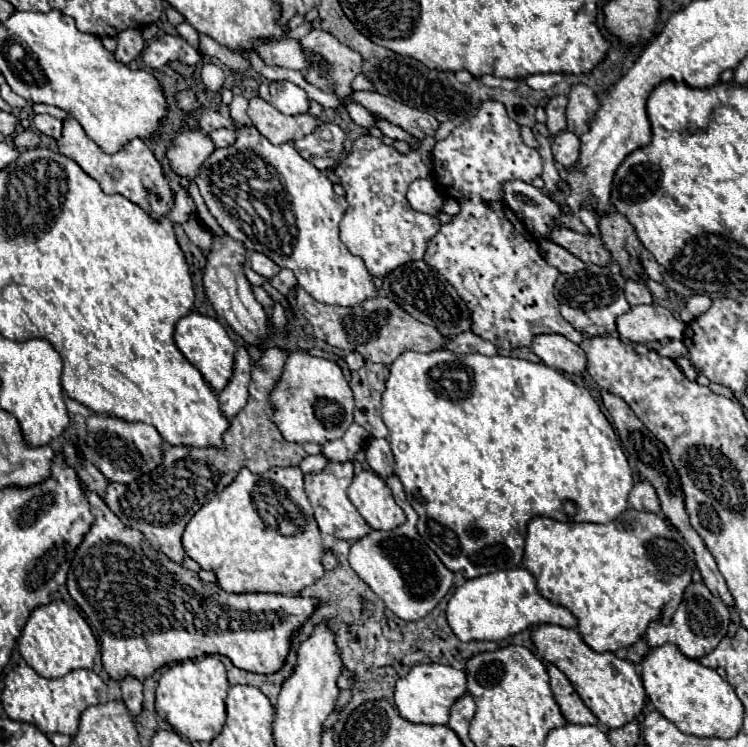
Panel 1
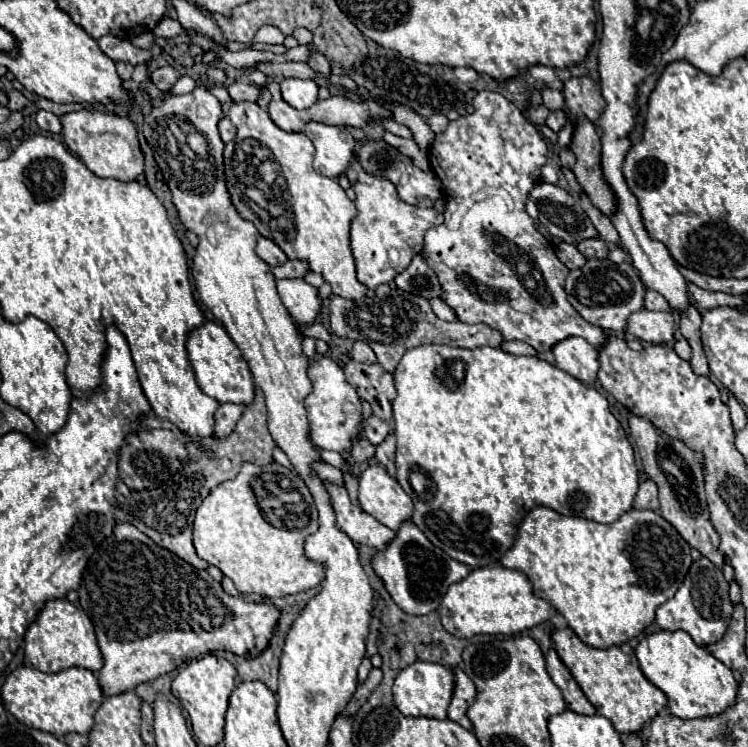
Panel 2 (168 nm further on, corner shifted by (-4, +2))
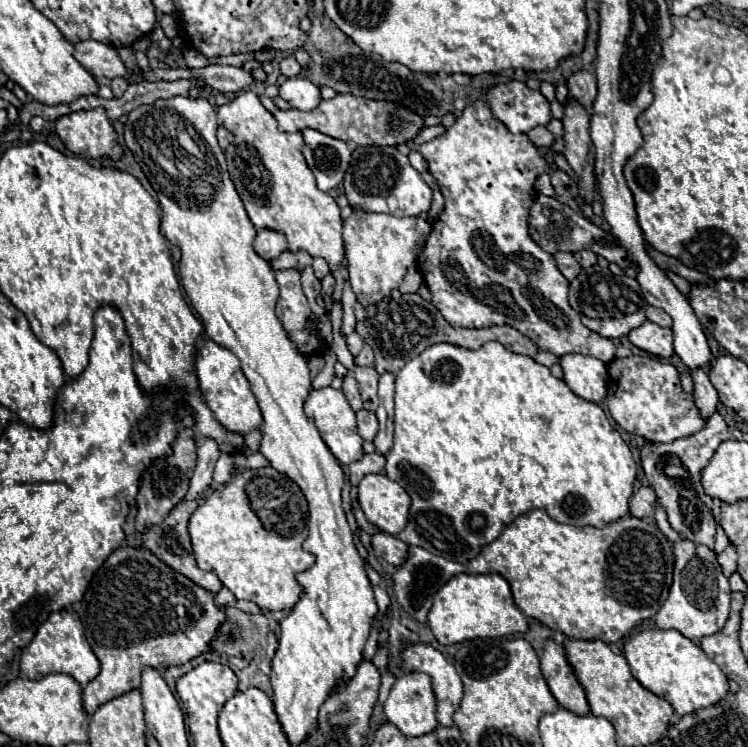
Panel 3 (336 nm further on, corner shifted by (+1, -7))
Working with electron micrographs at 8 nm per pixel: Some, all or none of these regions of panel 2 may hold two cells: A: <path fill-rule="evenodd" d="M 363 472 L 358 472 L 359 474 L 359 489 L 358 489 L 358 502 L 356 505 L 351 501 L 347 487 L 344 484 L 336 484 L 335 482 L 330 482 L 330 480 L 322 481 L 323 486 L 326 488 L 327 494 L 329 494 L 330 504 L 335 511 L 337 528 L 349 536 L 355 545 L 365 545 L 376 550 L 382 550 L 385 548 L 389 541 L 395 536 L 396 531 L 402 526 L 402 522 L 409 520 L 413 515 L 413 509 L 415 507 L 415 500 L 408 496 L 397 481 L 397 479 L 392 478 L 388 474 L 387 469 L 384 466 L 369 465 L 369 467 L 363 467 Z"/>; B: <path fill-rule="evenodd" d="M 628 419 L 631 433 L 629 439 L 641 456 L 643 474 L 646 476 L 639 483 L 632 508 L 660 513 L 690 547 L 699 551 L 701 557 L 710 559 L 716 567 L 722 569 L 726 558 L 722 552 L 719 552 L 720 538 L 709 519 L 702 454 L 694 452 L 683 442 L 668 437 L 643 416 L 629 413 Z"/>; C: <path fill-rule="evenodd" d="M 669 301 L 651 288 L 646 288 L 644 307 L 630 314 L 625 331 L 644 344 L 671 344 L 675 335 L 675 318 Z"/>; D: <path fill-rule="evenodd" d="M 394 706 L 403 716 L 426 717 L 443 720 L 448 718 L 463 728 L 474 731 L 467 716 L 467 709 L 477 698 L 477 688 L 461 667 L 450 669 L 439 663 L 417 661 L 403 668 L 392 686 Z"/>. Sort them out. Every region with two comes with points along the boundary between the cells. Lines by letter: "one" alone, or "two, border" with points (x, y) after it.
A: two, border (359, 504), (368, 513), (395, 531)
B: two, border (645, 477), (649, 478), (657, 488), (660, 512)
C: two, border (644, 306), (646, 309), (669, 311)
D: two, border (453, 670), (454, 687), (446, 709), (445, 715), (447, 717)

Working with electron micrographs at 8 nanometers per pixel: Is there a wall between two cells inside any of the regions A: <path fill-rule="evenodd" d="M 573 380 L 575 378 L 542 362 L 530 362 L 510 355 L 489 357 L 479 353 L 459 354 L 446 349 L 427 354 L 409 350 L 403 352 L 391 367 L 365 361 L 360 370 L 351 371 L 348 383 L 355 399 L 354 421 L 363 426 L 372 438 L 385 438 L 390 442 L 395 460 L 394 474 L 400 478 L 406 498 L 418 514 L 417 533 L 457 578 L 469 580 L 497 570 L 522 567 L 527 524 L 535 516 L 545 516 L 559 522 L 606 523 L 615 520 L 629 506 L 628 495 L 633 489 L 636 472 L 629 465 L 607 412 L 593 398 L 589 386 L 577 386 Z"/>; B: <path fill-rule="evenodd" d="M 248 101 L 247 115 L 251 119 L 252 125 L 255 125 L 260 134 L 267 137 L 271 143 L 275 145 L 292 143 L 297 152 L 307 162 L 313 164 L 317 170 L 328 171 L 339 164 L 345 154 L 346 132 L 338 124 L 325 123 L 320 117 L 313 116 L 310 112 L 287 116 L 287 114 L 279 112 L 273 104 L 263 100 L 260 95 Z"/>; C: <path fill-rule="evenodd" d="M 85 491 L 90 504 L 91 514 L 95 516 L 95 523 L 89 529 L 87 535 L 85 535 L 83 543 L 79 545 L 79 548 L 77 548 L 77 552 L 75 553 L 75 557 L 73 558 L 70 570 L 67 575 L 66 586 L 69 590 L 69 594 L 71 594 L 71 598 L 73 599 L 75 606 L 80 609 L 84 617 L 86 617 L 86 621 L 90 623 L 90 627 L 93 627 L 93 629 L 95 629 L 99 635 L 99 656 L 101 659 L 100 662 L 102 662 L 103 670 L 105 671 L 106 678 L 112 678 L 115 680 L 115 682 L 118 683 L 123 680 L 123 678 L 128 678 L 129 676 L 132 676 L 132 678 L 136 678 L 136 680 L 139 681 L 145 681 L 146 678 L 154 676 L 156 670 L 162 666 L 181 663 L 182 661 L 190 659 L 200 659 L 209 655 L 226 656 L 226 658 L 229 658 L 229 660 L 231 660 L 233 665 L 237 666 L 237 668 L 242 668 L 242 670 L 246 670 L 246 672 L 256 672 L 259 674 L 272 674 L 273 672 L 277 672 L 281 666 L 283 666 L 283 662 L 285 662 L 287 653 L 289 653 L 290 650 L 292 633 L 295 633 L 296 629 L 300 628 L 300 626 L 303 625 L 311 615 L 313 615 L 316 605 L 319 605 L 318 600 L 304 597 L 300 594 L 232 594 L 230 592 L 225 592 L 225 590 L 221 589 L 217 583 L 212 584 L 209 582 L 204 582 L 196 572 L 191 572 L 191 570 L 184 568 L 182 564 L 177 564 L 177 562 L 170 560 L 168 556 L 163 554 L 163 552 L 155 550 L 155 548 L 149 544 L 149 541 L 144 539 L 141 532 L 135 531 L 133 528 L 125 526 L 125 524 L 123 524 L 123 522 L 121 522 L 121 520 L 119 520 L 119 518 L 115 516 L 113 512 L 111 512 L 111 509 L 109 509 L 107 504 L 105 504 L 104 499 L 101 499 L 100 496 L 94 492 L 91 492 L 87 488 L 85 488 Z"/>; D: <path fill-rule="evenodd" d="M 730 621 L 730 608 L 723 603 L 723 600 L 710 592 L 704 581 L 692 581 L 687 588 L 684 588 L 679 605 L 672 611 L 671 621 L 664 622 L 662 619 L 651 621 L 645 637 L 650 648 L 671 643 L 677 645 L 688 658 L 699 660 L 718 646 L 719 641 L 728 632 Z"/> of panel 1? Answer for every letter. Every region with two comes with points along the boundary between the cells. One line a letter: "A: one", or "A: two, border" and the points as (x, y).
A: two, border (390, 367), (381, 395), (381, 406), (379, 409), (382, 422), (388, 431), (388, 438)
B: two, border (322, 121), (312, 131), (291, 142)
C: one
D: one

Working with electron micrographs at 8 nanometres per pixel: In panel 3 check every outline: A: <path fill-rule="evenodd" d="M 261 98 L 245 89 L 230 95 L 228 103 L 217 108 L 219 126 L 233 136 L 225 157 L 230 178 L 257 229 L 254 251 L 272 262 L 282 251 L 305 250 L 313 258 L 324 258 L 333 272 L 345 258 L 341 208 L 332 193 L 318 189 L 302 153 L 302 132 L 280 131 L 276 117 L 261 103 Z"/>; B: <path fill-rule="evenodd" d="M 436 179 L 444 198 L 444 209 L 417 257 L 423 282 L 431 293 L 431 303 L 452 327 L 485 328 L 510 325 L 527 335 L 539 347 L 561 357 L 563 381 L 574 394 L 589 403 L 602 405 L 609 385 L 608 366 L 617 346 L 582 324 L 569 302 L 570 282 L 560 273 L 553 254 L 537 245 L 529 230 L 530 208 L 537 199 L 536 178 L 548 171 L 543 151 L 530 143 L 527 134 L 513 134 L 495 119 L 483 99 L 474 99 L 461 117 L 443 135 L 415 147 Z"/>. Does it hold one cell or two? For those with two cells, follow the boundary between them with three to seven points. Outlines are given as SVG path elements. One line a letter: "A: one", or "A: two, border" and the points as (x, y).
A: two, border (257, 230), (265, 227), (279, 230), (285, 237), (288, 249)
B: two, border (561, 357), (570, 352), (578, 352), (598, 358), (606, 364)

